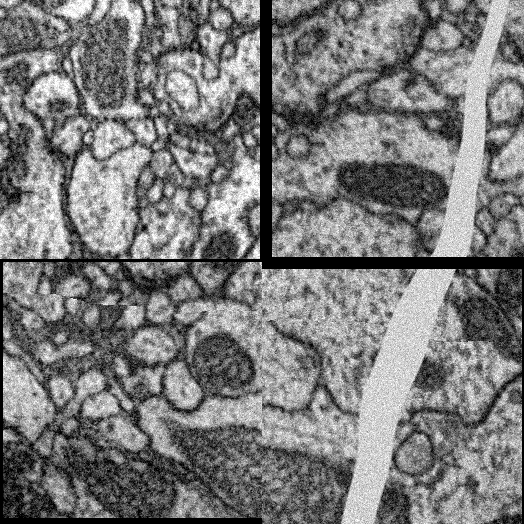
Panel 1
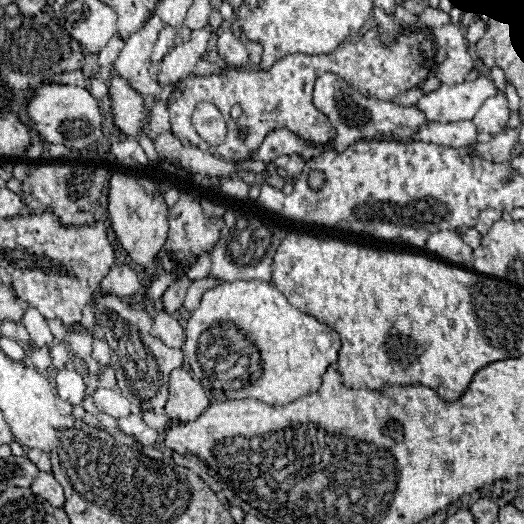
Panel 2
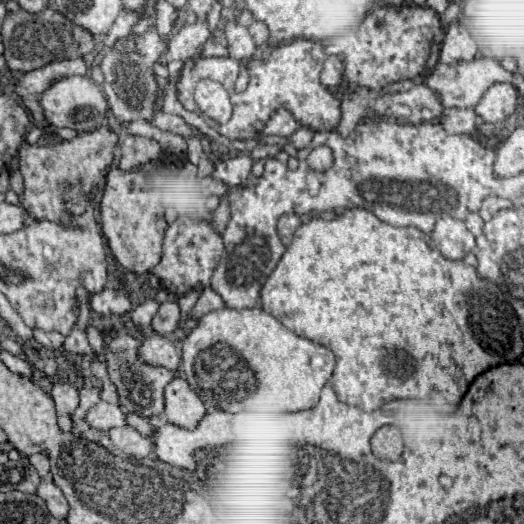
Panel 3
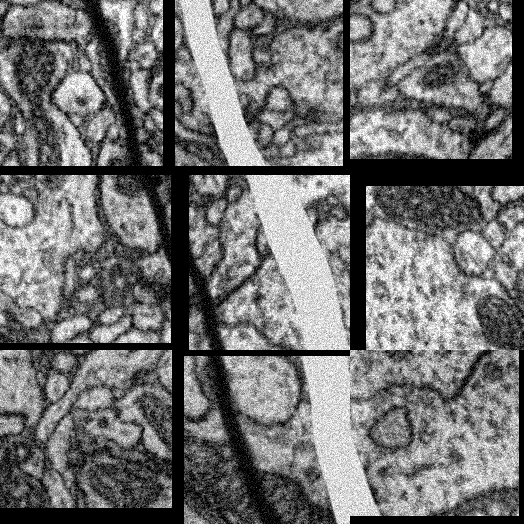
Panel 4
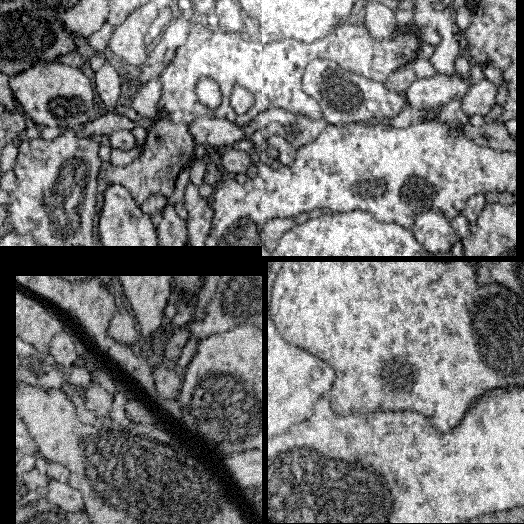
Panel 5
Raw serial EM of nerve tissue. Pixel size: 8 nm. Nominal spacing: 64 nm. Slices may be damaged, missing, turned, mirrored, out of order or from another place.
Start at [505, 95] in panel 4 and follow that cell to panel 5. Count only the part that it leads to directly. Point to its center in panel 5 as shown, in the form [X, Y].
[483, 97]

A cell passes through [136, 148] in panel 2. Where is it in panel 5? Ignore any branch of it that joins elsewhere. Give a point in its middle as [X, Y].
[111, 124]

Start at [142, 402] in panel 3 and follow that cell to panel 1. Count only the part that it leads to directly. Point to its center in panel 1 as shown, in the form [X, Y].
[144, 382]

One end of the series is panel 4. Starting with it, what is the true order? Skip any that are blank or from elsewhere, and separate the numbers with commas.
4, 1, 3, 2, 5

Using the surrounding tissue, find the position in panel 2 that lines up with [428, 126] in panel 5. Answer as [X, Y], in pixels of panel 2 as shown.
[438, 143]

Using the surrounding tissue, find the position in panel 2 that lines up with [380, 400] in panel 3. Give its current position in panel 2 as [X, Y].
[383, 384]

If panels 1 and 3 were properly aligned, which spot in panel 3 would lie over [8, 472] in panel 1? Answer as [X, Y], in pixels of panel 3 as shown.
[8, 481]

